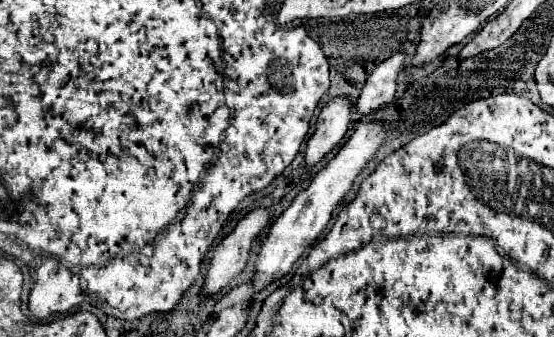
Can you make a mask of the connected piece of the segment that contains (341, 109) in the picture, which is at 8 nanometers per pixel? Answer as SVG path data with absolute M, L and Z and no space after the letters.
M334 97L332 101L328 101L316 121L316 131L308 141L308 149L306 149L306 163L314 165L318 163L322 157L326 157L346 135L348 125L350 125L350 117L352 117L352 101L348 97Z

